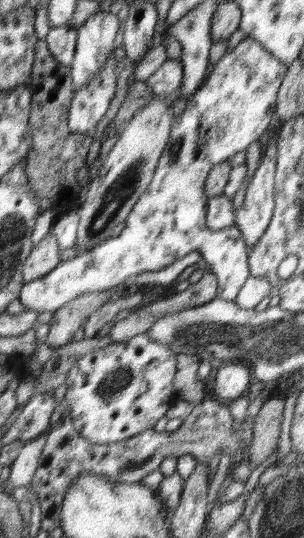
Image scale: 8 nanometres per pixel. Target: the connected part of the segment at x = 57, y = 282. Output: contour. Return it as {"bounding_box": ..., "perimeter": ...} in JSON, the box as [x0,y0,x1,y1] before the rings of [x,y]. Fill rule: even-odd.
{"bounding_box":[18,36,288,314],"perimeter":[[[245,36],[235,49],[228,52],[217,61],[203,81],[204,86],[188,99],[185,110],[173,124],[167,140],[167,151],[158,159],[152,181],[129,212],[123,231],[119,236],[111,237],[89,251],[80,252],[74,258],[61,261],[47,275],[24,284],[18,299],[27,310],[33,309],[39,314],[57,311],[62,305],[84,293],[107,291],[116,285],[132,281],[133,277],[144,271],[159,271],[193,251],[199,251],[217,277],[216,296],[219,299],[235,301],[242,285],[250,276],[248,247],[235,225],[219,231],[208,229],[206,213],[209,197],[204,192],[204,186],[214,165],[228,161],[235,153],[247,150],[253,141],[262,140],[266,135],[267,127],[272,125],[275,116],[278,89],[288,67],[248,36]],[[177,139],[182,139],[181,148],[176,154],[171,154],[170,147]]]}

